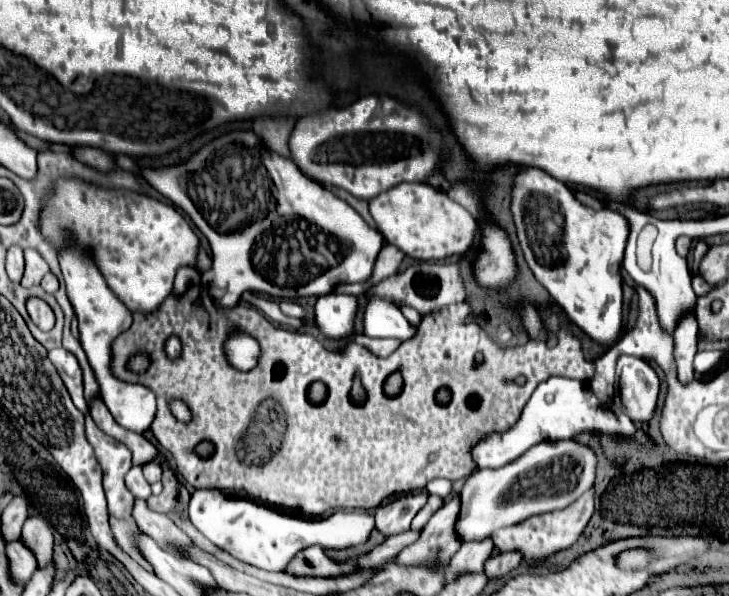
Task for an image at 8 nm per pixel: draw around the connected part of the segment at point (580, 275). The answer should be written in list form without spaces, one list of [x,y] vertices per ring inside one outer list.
[[[523,168],[515,178],[511,212],[535,278],[591,340],[607,350],[615,348],[623,328],[623,290],[617,268],[627,246],[627,218],[611,208],[593,210],[581,204],[563,182],[539,168]]]

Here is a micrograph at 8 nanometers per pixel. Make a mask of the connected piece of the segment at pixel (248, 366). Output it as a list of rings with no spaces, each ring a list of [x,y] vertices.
[[[235,328],[233,334],[229,334],[225,340],[225,356],[227,356],[227,362],[233,364],[235,370],[249,372],[257,366],[261,348],[253,336]]]

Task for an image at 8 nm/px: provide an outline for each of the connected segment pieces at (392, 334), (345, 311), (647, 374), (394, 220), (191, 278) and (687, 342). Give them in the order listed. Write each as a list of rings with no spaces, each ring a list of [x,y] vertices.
[[[369,298],[363,328],[365,336],[371,338],[397,338],[405,342],[417,336],[417,326],[411,324],[395,304],[381,298]]]
[[[331,292],[321,296],[315,304],[315,324],[323,328],[323,336],[331,336],[331,340],[343,340],[343,336],[351,338],[351,324],[355,324],[359,302],[351,294]]]
[[[621,354],[617,360],[615,404],[635,422],[647,422],[653,416],[659,396],[659,378],[655,370],[635,356]]]
[[[403,182],[395,188],[389,188],[387,192],[381,192],[379,196],[375,196],[375,200],[369,200],[369,212],[387,242],[417,260],[443,260],[453,254],[465,254],[471,248],[473,236],[477,232],[477,220],[465,208],[455,204],[445,192],[419,182]]]
[[[181,268],[175,276],[175,286],[173,286],[173,296],[183,296],[185,290],[193,284],[199,284],[199,272],[195,268]]]
[[[685,316],[679,322],[673,340],[675,340],[675,360],[677,360],[679,380],[687,384],[693,378],[693,356],[697,352],[697,340],[699,340],[699,326],[695,316]]]

